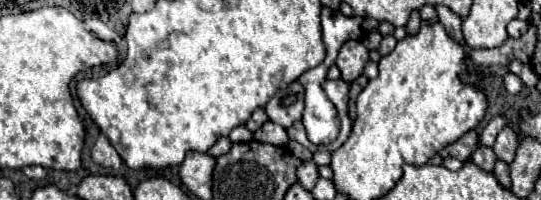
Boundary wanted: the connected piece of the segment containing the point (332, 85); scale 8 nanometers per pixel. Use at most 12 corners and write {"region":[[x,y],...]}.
{"region":[[327,80],[325,92],[339,110],[341,134],[335,140],[339,148],[351,134],[347,112],[349,84]]}

